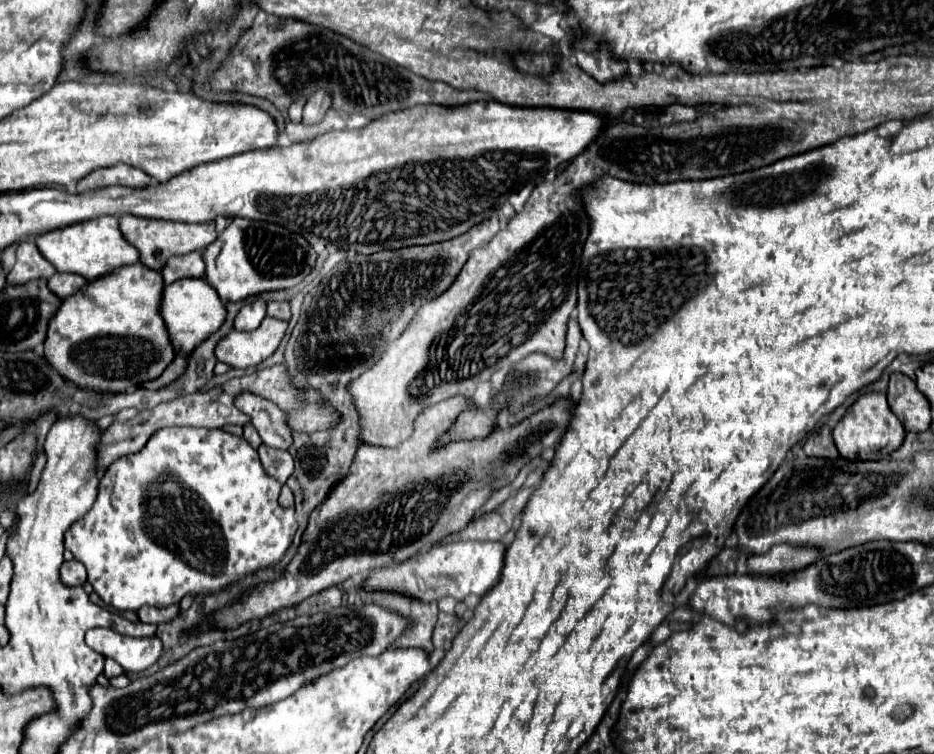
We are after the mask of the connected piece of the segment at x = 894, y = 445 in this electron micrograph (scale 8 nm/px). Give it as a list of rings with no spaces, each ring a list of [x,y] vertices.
[[[870,392],[856,400],[856,404],[848,410],[848,414],[836,424],[832,436],[844,460],[876,460],[884,454],[898,450],[904,442],[906,430],[902,422],[896,418],[896,414],[890,410],[886,402],[886,394]]]

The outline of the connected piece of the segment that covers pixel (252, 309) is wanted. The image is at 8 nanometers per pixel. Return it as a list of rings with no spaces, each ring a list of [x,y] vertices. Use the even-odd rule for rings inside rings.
[[[254,300],[252,304],[244,304],[234,320],[234,328],[236,330],[256,330],[262,322],[262,318],[266,316],[266,302],[264,300]]]

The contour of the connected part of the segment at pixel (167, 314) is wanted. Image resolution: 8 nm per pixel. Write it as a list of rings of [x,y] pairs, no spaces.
[[[182,278],[170,286],[166,286],[162,292],[160,312],[166,322],[170,344],[174,348],[174,360],[158,376],[158,380],[144,382],[144,388],[150,388],[150,390],[158,390],[158,388],[164,388],[166,384],[174,382],[182,374],[190,350],[194,350],[194,346],[198,346],[198,342],[204,342],[214,330],[218,330],[218,326],[226,318],[226,308],[222,304],[222,300],[218,298],[218,294],[214,294],[212,286],[206,284],[206,280],[202,280],[202,278]]]

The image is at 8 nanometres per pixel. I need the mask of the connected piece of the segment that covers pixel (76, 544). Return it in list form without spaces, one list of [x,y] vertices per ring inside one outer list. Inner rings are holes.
[[[186,426],[186,430],[174,430],[174,428],[158,430],[158,434],[154,434],[154,438],[150,438],[150,442],[146,442],[146,446],[140,452],[126,454],[126,458],[118,458],[116,462],[110,464],[104,478],[100,480],[100,492],[98,492],[94,506],[90,508],[90,512],[86,516],[76,520],[66,530],[64,546],[74,554],[74,558],[78,562],[82,562],[86,566],[90,584],[94,586],[98,596],[108,606],[114,606],[116,610],[138,610],[140,606],[164,608],[164,606],[180,602],[186,594],[206,594],[206,592],[222,590],[230,582],[244,578],[246,574],[258,570],[260,566],[278,562],[284,556],[298,524],[296,524],[294,510],[282,508],[278,504],[280,488],[282,488],[280,482],[264,472],[256,450],[244,438],[238,438],[224,430],[190,430],[188,426]]]

